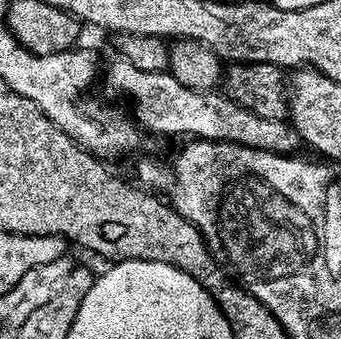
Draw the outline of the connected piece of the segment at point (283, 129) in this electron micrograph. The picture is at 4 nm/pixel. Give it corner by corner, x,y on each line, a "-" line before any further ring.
112,54
112,59
107,63
107,87
111,91
116,91
119,95
131,99
131,107
135,110
133,119
144,132
152,131
155,135
187,135
191,139
211,139
214,143
240,143
253,149
265,149
275,151
279,155
290,155
298,152
301,147
301,140
295,128
290,122
282,119
270,119
269,117
257,117
249,109
233,102
226,93
214,91
194,91
185,89
185,85
177,82
177,77
173,77
167,71
157,73
141,73
141,69
136,69
130,61
125,61
125,57
119,54

